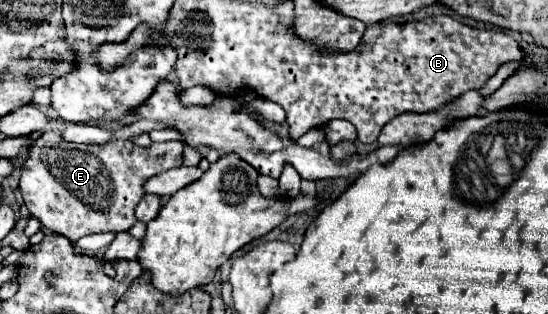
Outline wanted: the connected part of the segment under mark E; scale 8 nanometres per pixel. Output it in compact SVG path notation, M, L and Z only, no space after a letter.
M46 132L40 136L30 148L28 160L22 166L20 176L20 192L24 196L24 204L30 214L40 220L44 228L50 232L62 234L72 242L78 242L82 236L98 234L98 232L124 232L130 230L136 222L134 208L144 198L144 182L160 172L182 166L182 142L162 142L152 144L150 148L140 148L130 140L110 140L102 146L98 144L72 144L58 138L56 132Z

